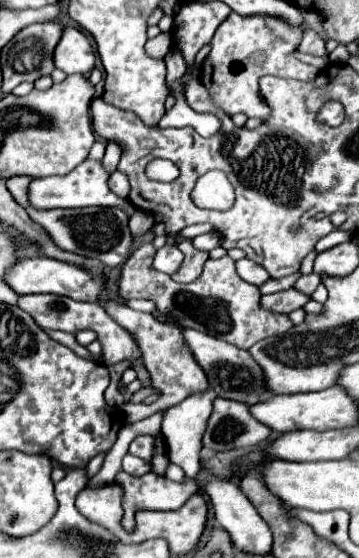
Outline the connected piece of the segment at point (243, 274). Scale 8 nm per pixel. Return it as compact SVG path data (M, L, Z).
M242 258L236 262L236 272L242 280L246 280L248 284L256 284L256 286L264 284L270 278L270 274L262 266L258 266L256 262L252 262L248 258Z

